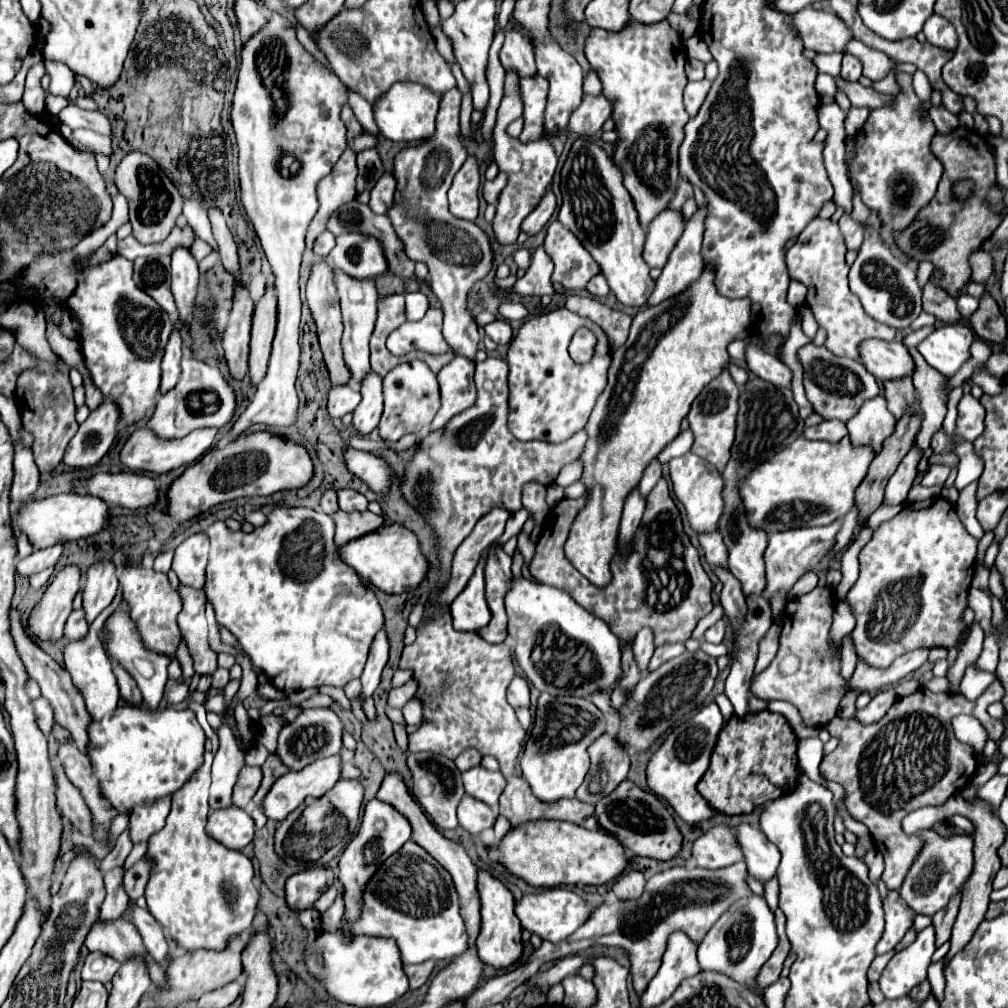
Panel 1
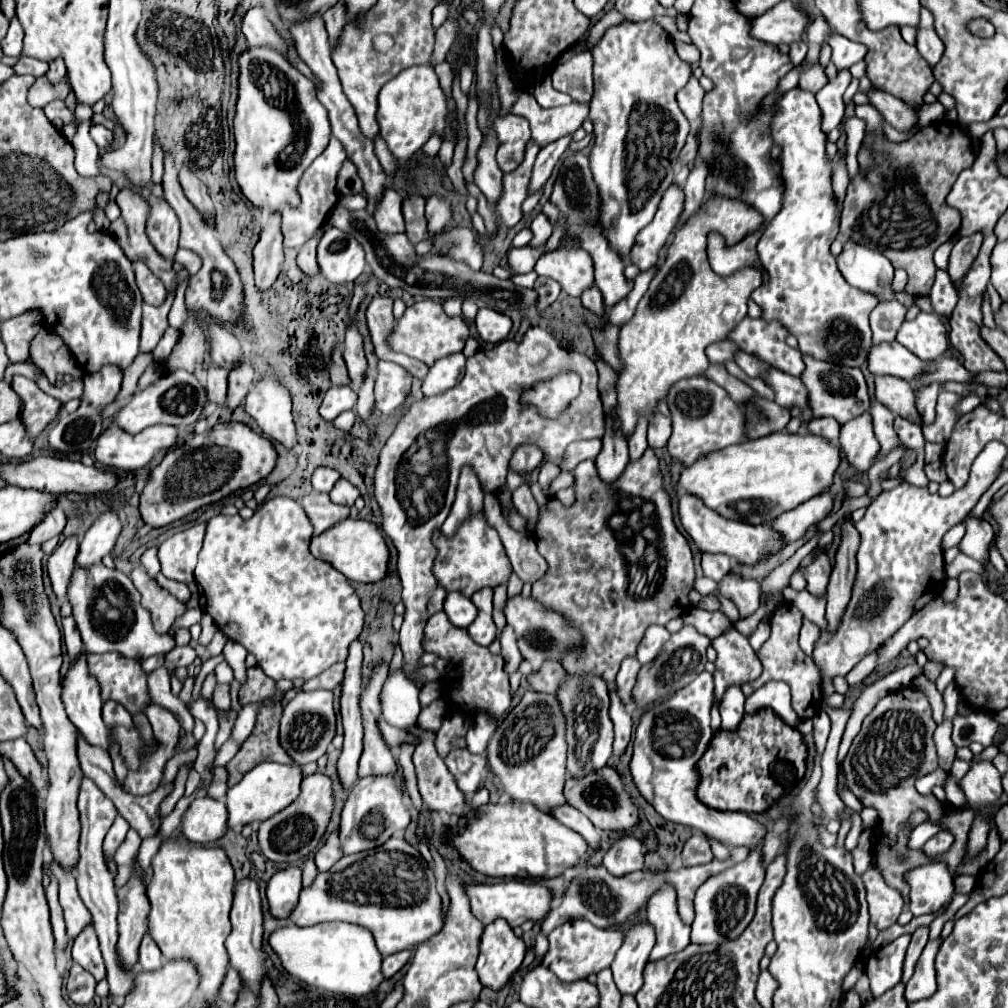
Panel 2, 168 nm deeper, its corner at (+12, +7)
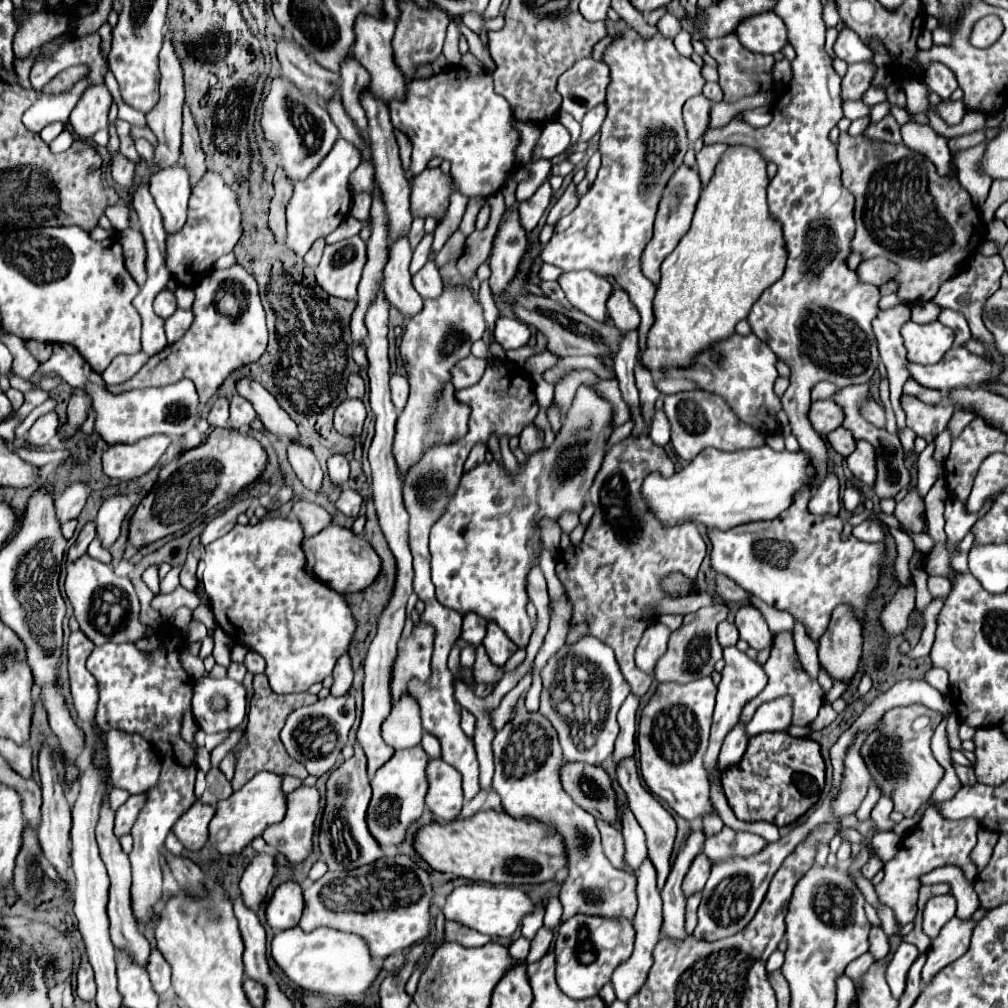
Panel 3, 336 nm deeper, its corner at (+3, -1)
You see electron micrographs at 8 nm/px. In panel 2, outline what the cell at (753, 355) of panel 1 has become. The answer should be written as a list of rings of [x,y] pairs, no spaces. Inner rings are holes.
[[[767,366],[761,378],[775,392],[775,402],[781,402],[785,408],[801,406],[803,412],[807,412],[807,390],[797,376],[791,376],[775,366]]]

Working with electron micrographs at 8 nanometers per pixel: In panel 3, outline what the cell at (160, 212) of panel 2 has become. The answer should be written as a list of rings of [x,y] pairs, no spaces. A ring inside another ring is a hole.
[[[178,160],[176,164],[152,174],[148,188],[158,210],[162,212],[166,232],[180,230],[186,222],[188,198],[192,194],[190,172],[186,170],[184,160]]]

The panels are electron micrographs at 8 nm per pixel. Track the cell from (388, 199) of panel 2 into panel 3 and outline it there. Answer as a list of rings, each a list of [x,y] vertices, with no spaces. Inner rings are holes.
[[[400,238],[390,252],[390,260],[384,268],[384,294],[390,306],[400,310],[404,318],[412,318],[422,310],[422,296],[412,286],[412,276],[408,272],[408,264],[412,258],[412,250],[408,246],[408,238]]]

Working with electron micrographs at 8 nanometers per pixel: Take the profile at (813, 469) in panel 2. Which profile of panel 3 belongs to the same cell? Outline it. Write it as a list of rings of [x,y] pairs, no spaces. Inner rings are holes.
[[[758,446],[738,452],[706,448],[670,478],[658,472],[648,474],[640,490],[648,510],[662,526],[700,522],[708,528],[730,530],[746,522],[776,518],[790,506],[794,492],[804,484],[812,484],[808,456],[788,450],[774,452],[768,446]]]

